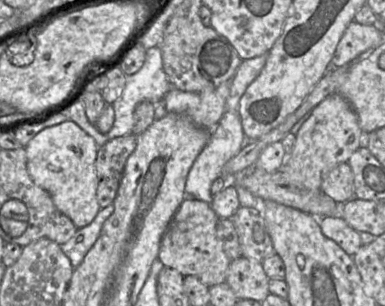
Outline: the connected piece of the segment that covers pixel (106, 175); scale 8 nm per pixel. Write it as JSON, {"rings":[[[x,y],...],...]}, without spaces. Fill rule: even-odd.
{"rings":[[[134,134],[116,137],[99,147],[96,158],[97,200],[101,208],[113,204],[128,157],[137,146]]]}

